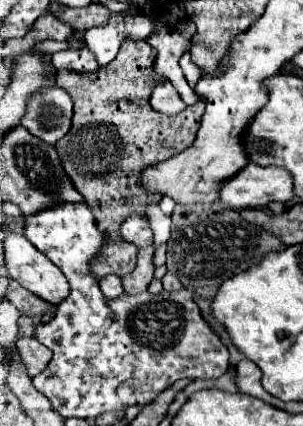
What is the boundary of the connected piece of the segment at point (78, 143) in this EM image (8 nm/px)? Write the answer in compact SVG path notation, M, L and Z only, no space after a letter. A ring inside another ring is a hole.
M124 41L116 61L108 63L106 67L100 67L88 75L70 73L64 69L56 75L56 83L64 87L74 101L74 117L72 129L54 147L60 153L60 161L72 185L94 211L98 229L102 233L112 233L112 241L100 249L100 257L92 259L92 277L100 281L106 275L124 277L130 273L122 279L124 293L130 295L144 293L152 281L152 249L138 251L136 245L124 243L118 231L132 211L146 211L148 205L156 205L160 201L160 194L148 193L138 187L138 175L144 165L166 161L168 157L188 149L195 140L206 107L205 102L199 101L187 106L186 113L174 117L154 111L148 99L156 81L162 79L160 75L152 73L154 57L156 49L150 43ZM74 91L90 91L94 97L88 99L88 103L80 103L76 101L78 93L74 95ZM188 116L189 119L186 119Z

